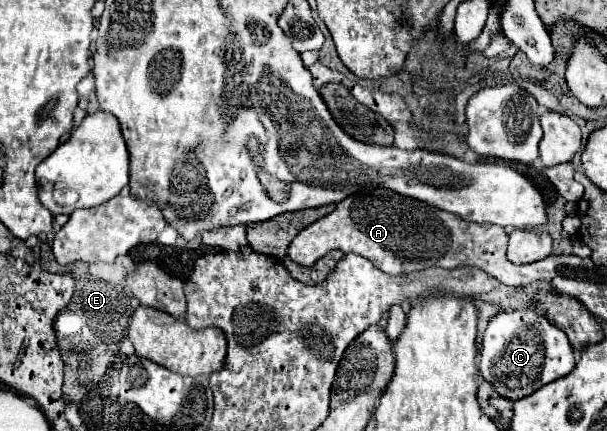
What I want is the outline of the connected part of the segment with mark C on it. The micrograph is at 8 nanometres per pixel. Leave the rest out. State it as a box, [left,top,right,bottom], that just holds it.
[480,310,576,400]

